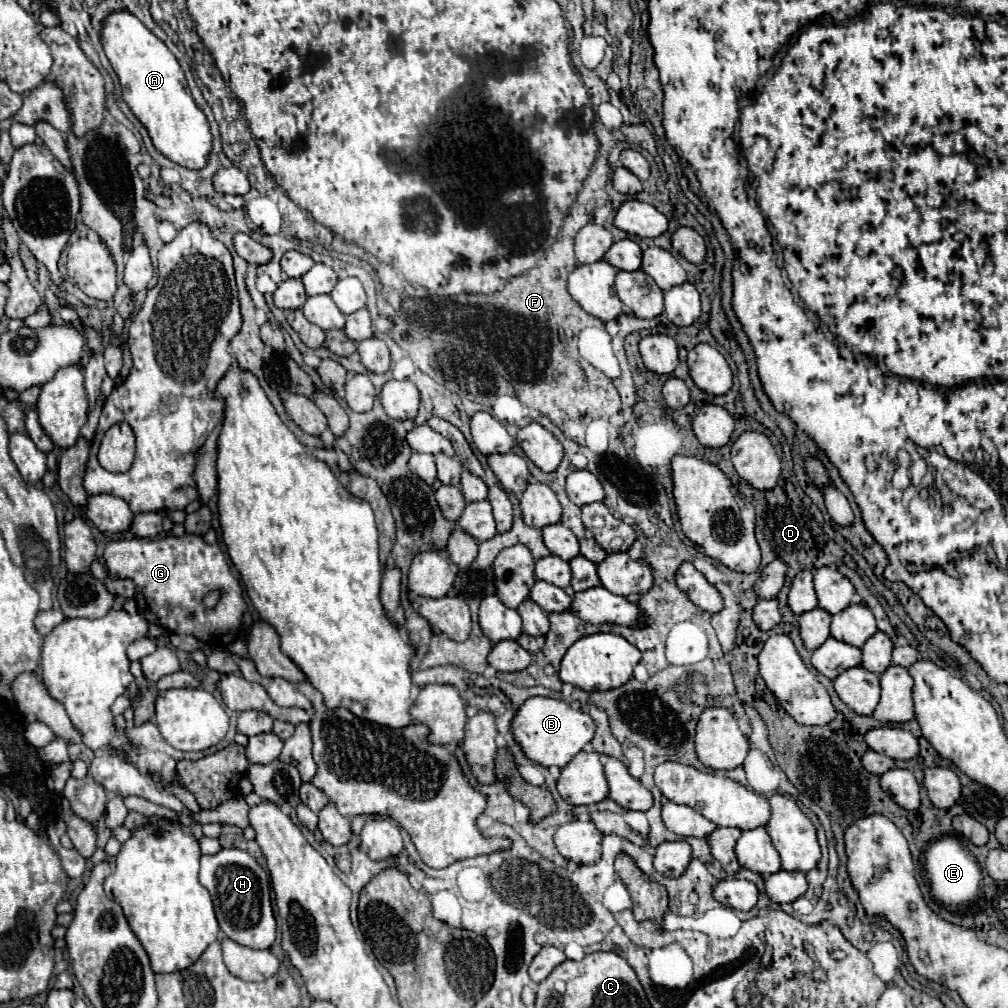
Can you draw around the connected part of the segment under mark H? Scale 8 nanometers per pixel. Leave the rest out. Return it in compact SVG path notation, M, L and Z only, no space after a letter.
M222 848L218 854L200 858L200 882L210 892L220 930L248 948L270 948L276 940L276 920L270 904L266 870L244 850Z

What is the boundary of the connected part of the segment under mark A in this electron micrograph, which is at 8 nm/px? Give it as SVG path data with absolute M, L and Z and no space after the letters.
M112 12L102 20L102 48L120 80L122 98L146 126L154 146L168 160L186 168L204 168L212 150L212 134L204 112L196 106L176 56L134 14Z

